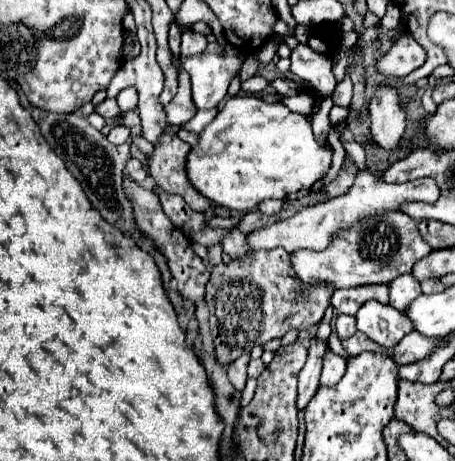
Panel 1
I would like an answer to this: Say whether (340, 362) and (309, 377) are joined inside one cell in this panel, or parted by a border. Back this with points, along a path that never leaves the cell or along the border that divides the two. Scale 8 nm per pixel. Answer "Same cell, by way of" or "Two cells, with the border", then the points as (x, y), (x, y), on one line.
Two cells, with the border (321, 386), (320, 377), (322, 374), (323, 358), (325, 352), (329, 348)

